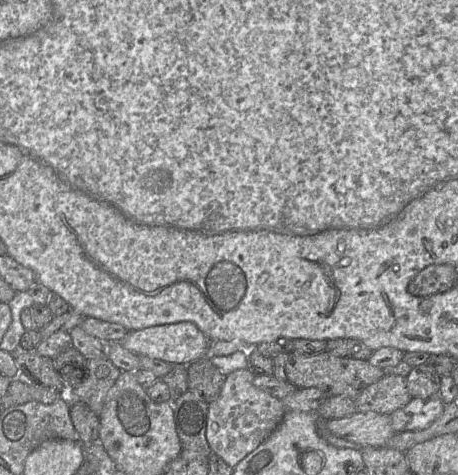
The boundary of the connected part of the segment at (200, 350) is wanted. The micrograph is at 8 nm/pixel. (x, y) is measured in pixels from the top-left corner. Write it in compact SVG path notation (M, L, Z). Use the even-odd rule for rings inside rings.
M183 321L164 325L156 325L145 329L129 331L120 343L137 354L161 359L173 365L188 365L208 355L210 345L208 337L192 322Z

